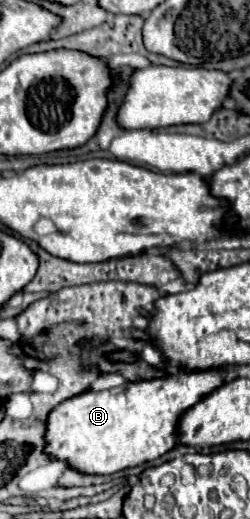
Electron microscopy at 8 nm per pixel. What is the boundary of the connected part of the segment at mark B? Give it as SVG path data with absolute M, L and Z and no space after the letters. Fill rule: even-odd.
M172 369L162 379L126 383L100 393L70 397L48 413L44 453L54 461L66 461L70 469L82 475L112 475L154 461L174 447L180 415L204 395L218 389L224 377L226 369Z

